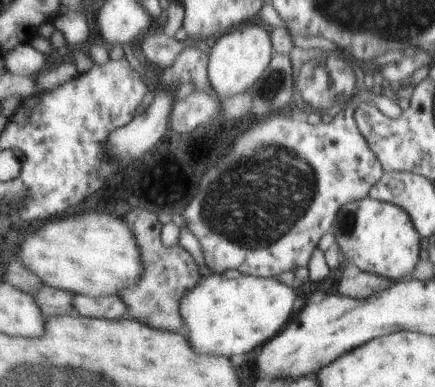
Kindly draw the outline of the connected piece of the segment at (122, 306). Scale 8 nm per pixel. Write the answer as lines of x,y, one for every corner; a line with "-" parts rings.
83,294
74,296
76,314
105,320
123,320
131,315
129,306
119,296
103,296
103,298

